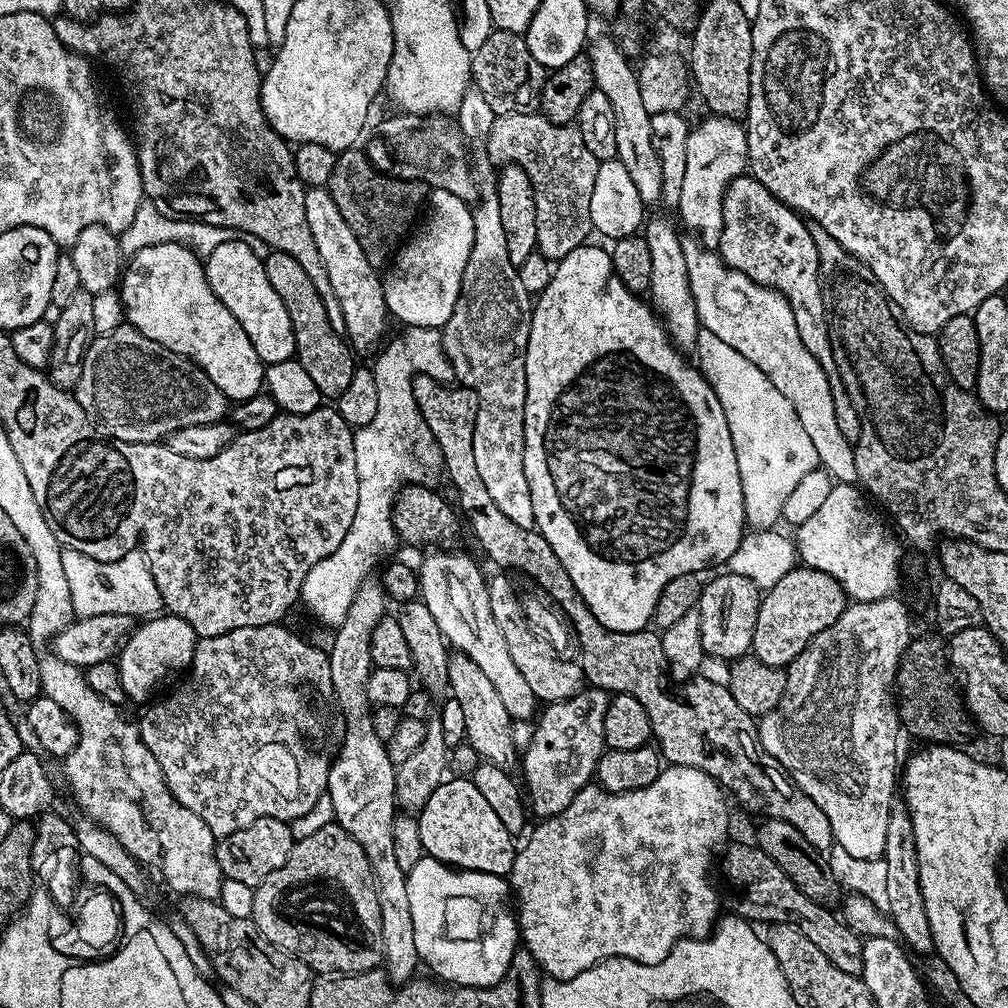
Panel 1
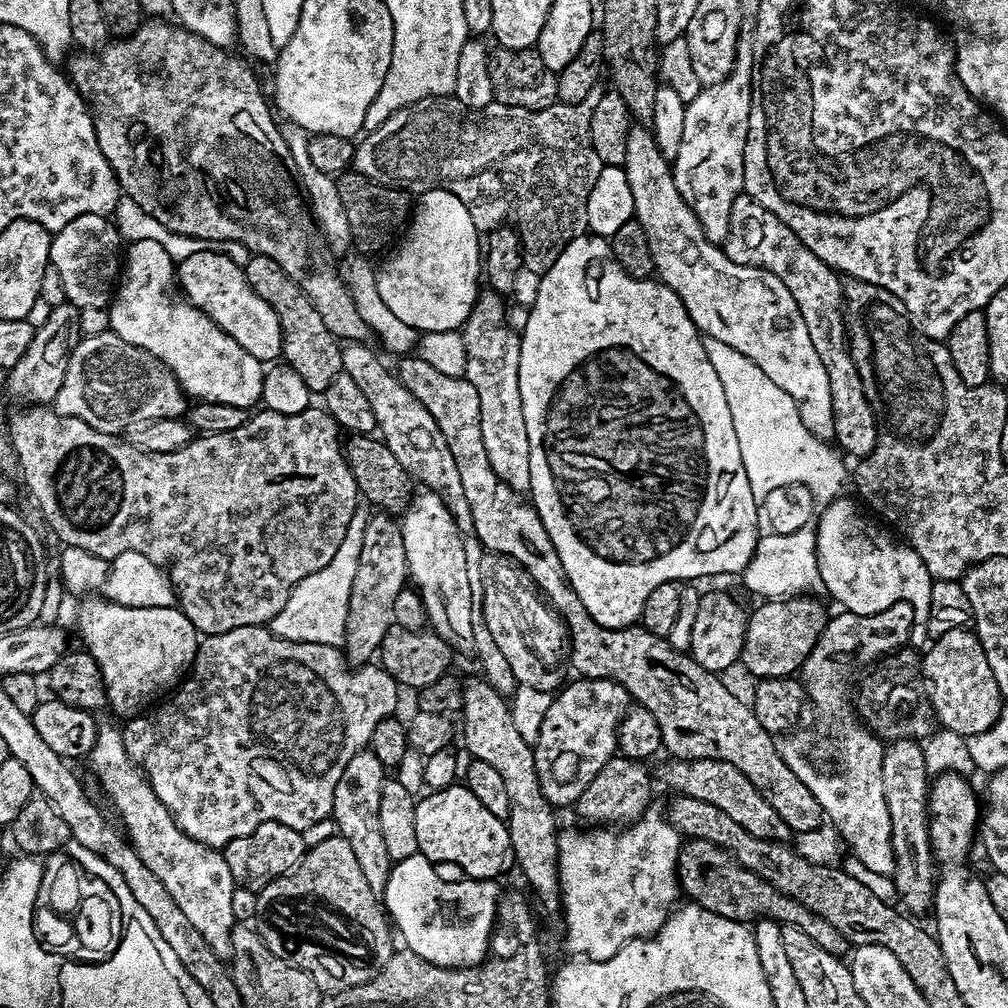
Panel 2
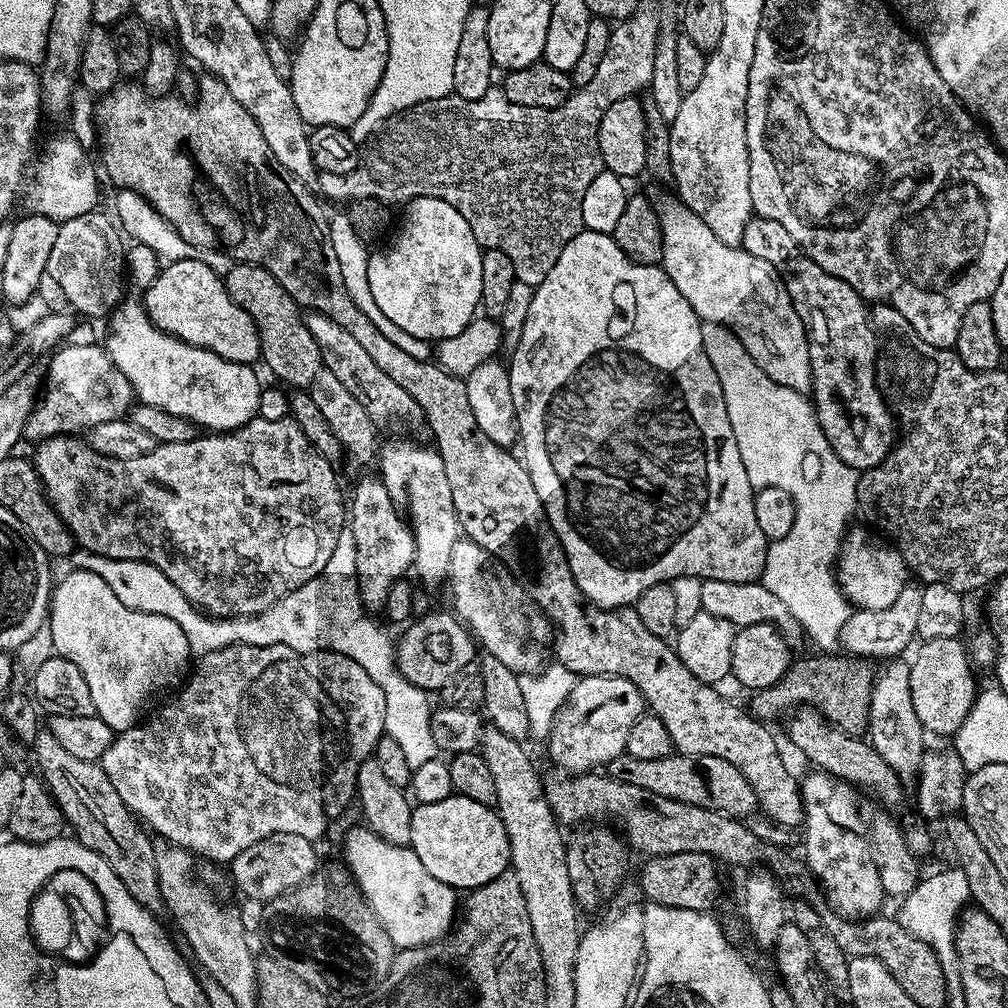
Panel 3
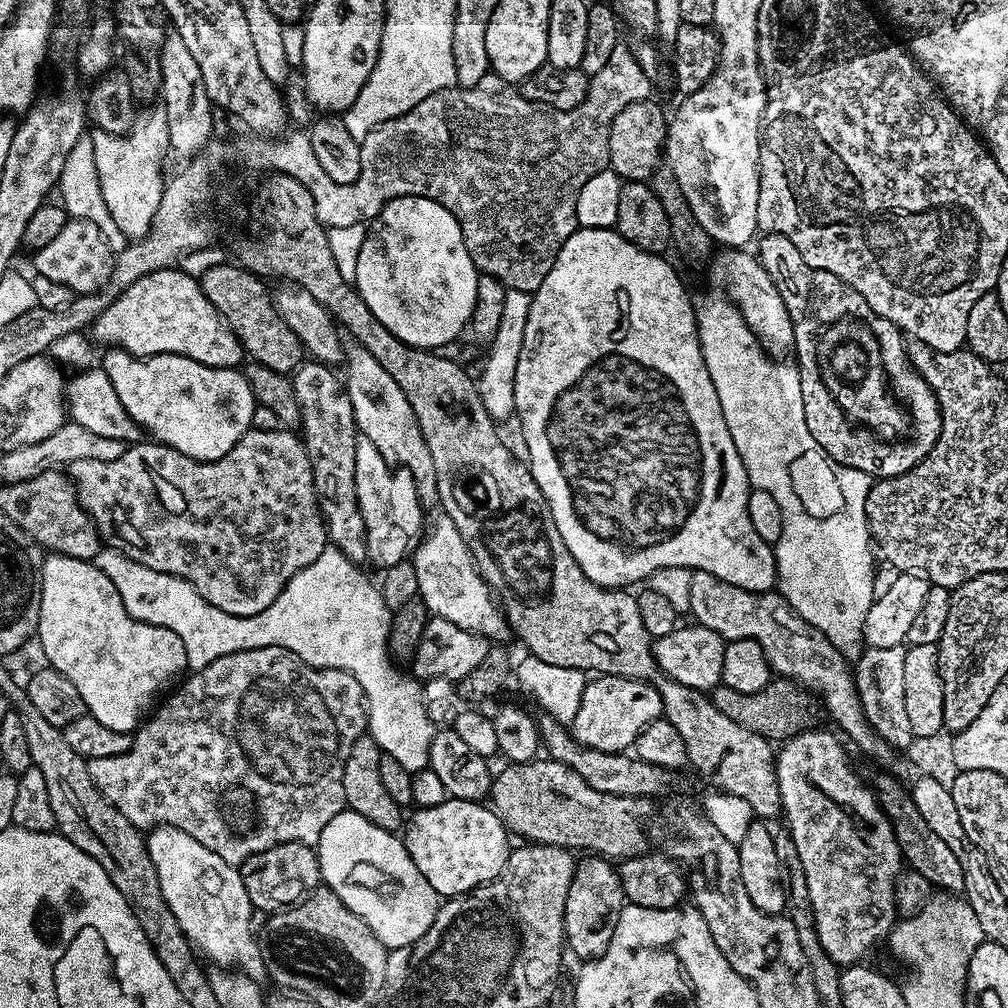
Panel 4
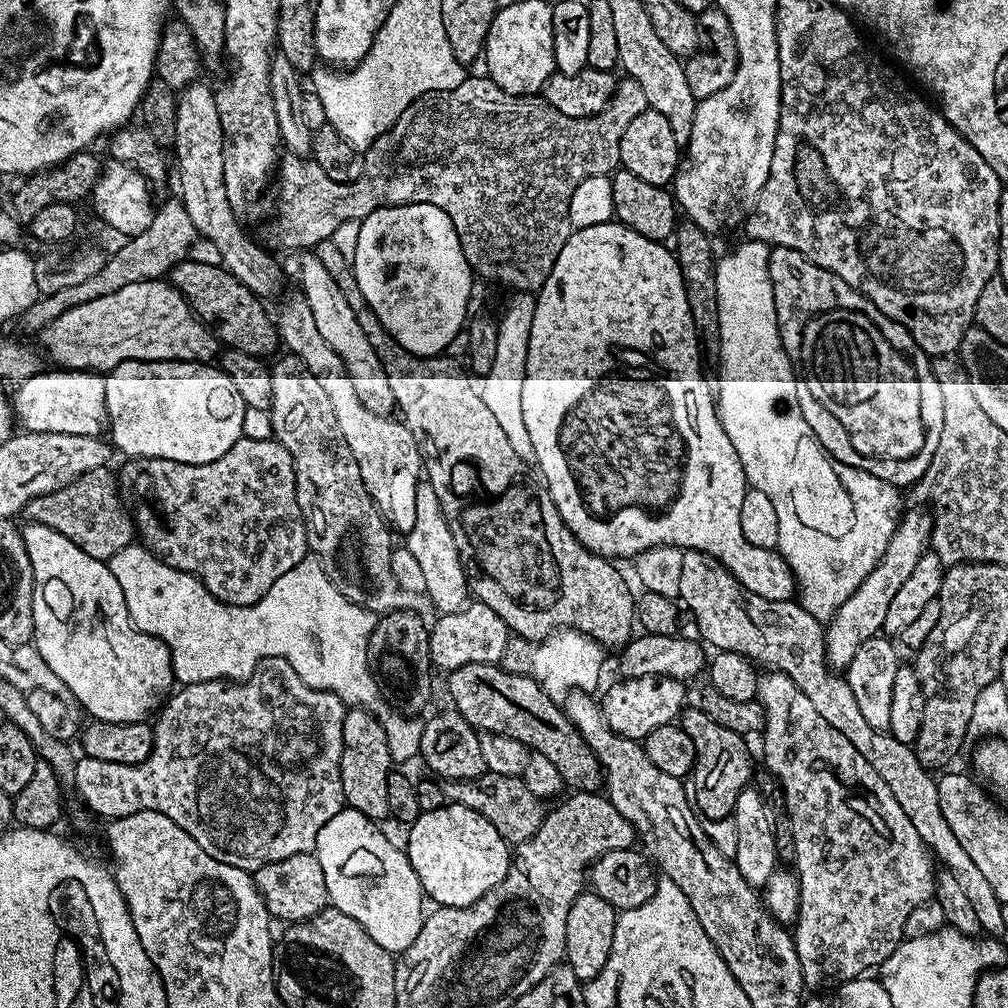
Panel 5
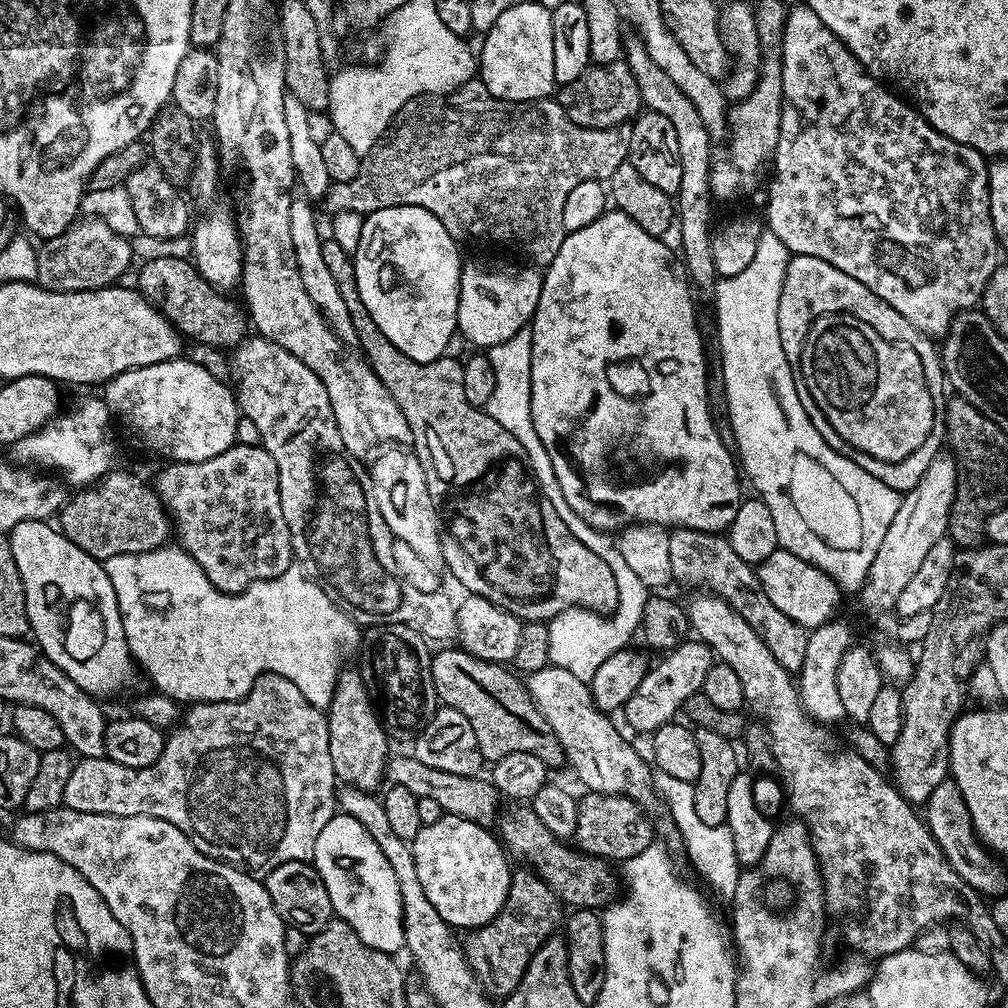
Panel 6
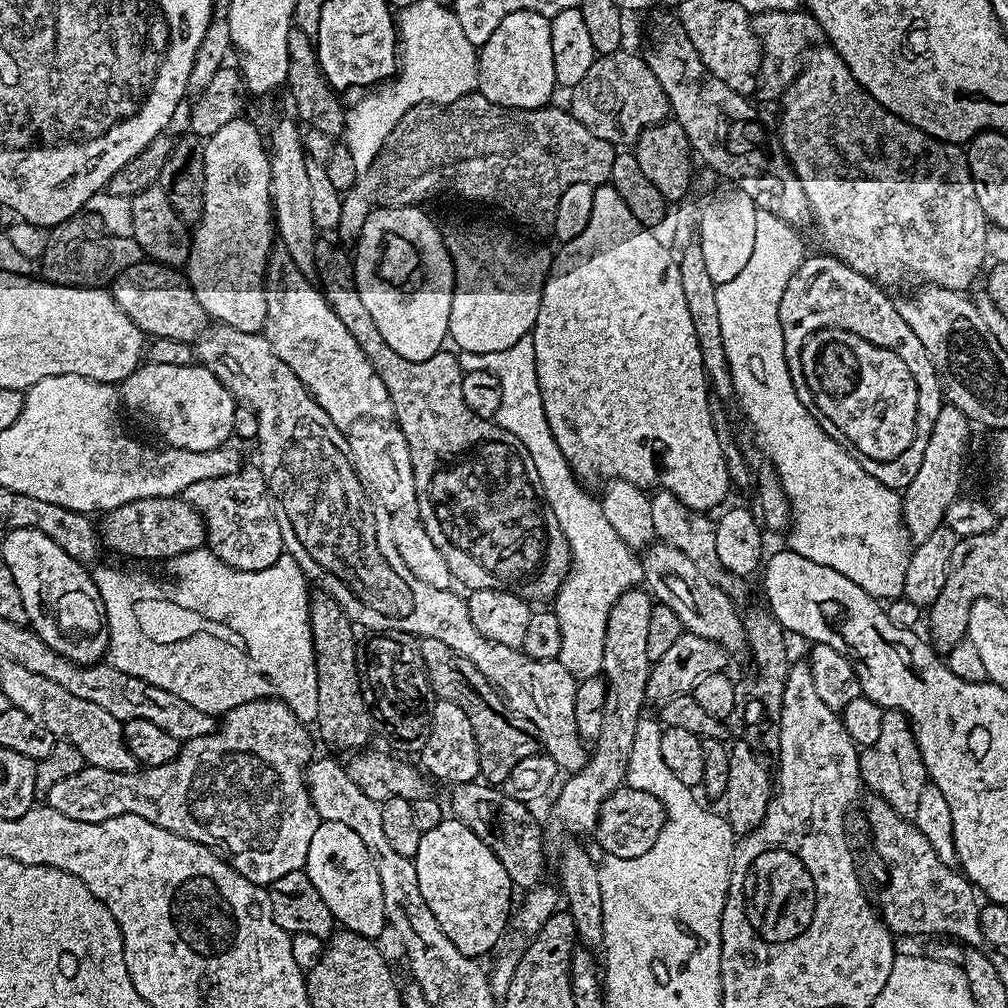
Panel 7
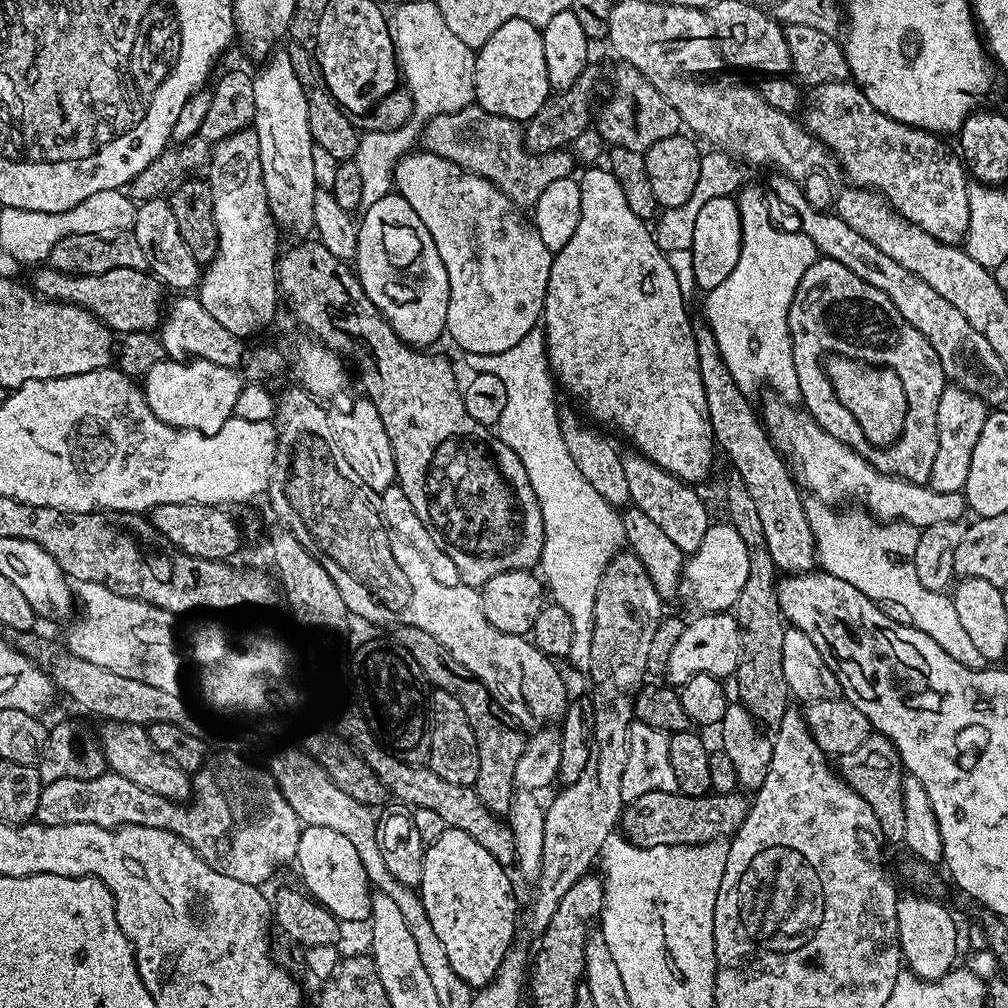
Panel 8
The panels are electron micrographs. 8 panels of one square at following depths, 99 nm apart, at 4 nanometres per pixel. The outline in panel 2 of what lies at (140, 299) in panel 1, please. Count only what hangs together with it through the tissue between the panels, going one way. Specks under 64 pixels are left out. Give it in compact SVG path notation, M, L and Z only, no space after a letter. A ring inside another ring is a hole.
M133 240L127 245L126 259L122 264L122 279L118 291L113 295L110 307L107 309L108 327L122 342L140 348L155 360L159 360L165 368L171 370L189 397L210 404L224 404L226 407L251 409L252 404L261 403L262 382L266 371L265 365L258 358L246 354L230 334L222 331L210 317L193 304L181 302L171 304L164 297L178 280L178 272L174 267L174 257L166 254L166 250L158 242L149 240Z

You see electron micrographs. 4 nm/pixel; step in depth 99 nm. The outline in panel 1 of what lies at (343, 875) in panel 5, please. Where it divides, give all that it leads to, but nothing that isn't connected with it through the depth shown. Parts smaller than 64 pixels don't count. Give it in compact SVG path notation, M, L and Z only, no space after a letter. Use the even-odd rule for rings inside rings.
M427 854L406 875L406 895L410 898L410 915L414 921L414 947L423 967L428 967L433 977L457 988L489 988L502 982L522 940L518 916L510 899L509 881L485 872L457 870Z

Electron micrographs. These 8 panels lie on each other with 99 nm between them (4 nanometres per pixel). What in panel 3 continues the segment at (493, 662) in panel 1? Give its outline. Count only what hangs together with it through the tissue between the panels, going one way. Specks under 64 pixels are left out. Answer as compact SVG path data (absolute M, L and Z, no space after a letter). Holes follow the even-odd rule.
M392 440L384 449L381 447L379 449L381 460L380 468L384 473L382 473L382 479L384 485L388 488L388 491L393 494L399 494L399 492L405 492L408 495L408 512L406 508L406 516L410 521L410 531L414 534L414 542L416 543L416 563L414 565L414 572L417 572L422 579L425 580L428 584L444 584L448 578L448 567L451 562L451 551L454 549L454 544L456 540L461 539L462 533L460 530L460 523L456 517L456 511L454 510L454 494L450 494L450 482L446 479L446 466L442 466L442 458L440 457L439 452L436 451L435 447L429 446L428 448L424 444L415 444L412 440Z

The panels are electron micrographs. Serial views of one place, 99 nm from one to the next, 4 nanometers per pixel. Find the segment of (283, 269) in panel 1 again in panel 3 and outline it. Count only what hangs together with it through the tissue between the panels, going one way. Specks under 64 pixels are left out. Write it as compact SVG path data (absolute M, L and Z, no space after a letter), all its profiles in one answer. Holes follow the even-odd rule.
M243 262L231 266L233 268L223 273L222 279L231 300L250 314L258 330L262 364L281 380L277 380L281 385L292 390L307 389L314 382L314 374L320 372L322 361L318 342L314 342L314 334L310 334L304 321L305 313L270 270Z

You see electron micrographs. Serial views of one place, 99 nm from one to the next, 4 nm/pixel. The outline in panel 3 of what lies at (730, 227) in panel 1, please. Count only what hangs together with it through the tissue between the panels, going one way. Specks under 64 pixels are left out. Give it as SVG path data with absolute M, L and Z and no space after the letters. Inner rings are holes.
M753 215L752 220L746 222L746 230L742 234L742 246L747 252L754 254L754 258L762 258L766 262L770 262L770 266L774 266L774 270L780 276L781 282L786 286L786 290L794 302L794 310L798 310L798 318L802 318L810 346L810 366L812 367L810 399L816 409L816 421L820 423L822 434L826 434L834 454L838 454L838 458L842 462L846 462L846 466L857 470L878 466L894 447L894 440L884 438L884 430L894 428L894 418L886 418L886 414L894 413L888 407L884 395L872 390L872 387L876 385L878 340L876 344L877 329L874 324L874 329L872 329L872 324L868 321L868 312L864 309L866 307L865 301L849 284L832 276L826 270L822 270L822 266L814 263L796 245L794 238L790 238L787 230L770 218ZM858 398L868 398L868 402L872 402L872 414L858 414L858 404L856 404Z

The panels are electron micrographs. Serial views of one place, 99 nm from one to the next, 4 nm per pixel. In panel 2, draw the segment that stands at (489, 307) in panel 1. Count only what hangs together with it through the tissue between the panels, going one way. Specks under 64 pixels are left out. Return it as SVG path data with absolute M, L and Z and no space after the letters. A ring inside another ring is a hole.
M484 290L477 295L476 305L472 308L472 313L466 318L466 322L462 329L466 352L466 370L464 371L464 376L470 381L470 383L472 383L474 390L478 392L478 402L480 403L480 425L482 426L482 446L486 446L486 458L490 460L490 466L494 470L494 474L498 474L498 478L502 482L506 482L506 486L510 486L513 492L517 494L524 494L530 489L530 442L526 438L526 418L522 418L522 398L518 394L518 358L520 357L520 337L517 329L512 329L511 326L504 321L504 300L505 297L495 290Z

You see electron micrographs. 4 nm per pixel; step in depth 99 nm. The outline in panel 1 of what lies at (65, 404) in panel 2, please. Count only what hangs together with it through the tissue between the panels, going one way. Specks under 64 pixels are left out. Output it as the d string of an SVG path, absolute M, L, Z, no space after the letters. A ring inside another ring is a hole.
M131 326L115 328L113 332L97 335L93 339L80 363L80 377L74 395L76 401L103 425L111 439L135 444L155 444L183 427L223 421L230 412L228 397L218 390L218 386L214 386L214 382L210 382L206 373L193 361L162 346L162 342L154 342L154 338L146 338L146 334Z

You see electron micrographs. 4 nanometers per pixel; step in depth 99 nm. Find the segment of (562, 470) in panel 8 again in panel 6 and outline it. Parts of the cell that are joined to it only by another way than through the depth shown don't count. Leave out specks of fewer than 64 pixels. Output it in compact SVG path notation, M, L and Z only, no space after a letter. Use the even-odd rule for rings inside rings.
M531 327L518 330L514 338L506 338L506 342L498 342L498 346L487 349L486 355L490 366L494 366L494 394L490 394L490 402L486 406L486 411L502 430L510 430L518 442L522 442L522 450L526 450L528 461L532 467L532 477L540 487L540 492L554 506L554 511L558 513L558 518L566 522L570 534L578 538L598 558L610 566L614 572L614 582L618 584L618 602L611 614L601 614L592 612L588 608L568 608L565 612L559 612L557 616L547 621L550 630L550 656L549 665L562 670L570 670L574 678L591 682L594 678L594 670L610 658L618 650L629 647L633 643L632 632L639 629L642 622L642 606L646 606L650 589L634 575L634 570L626 566L626 558L616 549L613 537L591 528L590 525L578 516L570 508L570 502L566 502L565 495L562 494L562 486L558 486L558 474L554 474L554 462L550 462L550 454L546 454L546 446L542 446L542 438L538 438L538 430L534 430L534 422L530 414L530 354L532 353L532 330Z

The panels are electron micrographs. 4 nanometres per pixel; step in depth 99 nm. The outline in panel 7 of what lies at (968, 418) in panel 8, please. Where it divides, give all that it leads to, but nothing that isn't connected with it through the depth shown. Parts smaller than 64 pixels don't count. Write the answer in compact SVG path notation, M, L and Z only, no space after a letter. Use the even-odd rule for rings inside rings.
M950 403L940 409L934 418L934 430L930 430L930 442L926 442L926 454L922 454L922 466L914 474L914 482L903 489L904 526L913 545L926 542L934 530L944 524L946 510L961 495L960 483L964 480L964 459L968 456L968 439L973 425L966 414Z

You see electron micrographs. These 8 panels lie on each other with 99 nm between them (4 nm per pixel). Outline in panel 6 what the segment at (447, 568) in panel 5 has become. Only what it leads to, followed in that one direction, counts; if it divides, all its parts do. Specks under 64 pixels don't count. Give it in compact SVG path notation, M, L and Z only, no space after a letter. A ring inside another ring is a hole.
M384 446L371 460L372 465L367 465L366 468L366 480L393 537L409 544L425 562L430 562L433 566L443 565L444 555L440 541L442 525L440 517L436 515L436 502L430 498L430 490L426 486L422 462L416 457L415 451L404 446ZM396 491L400 491L400 504L392 493Z

